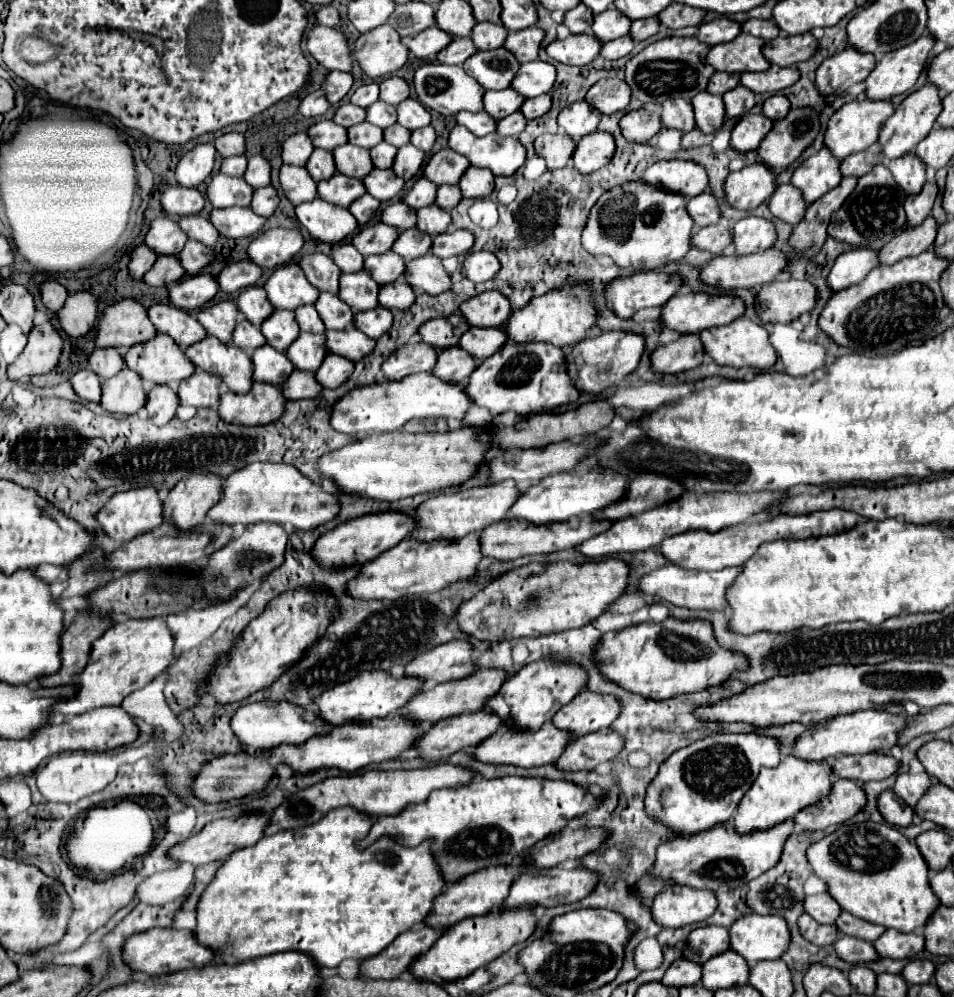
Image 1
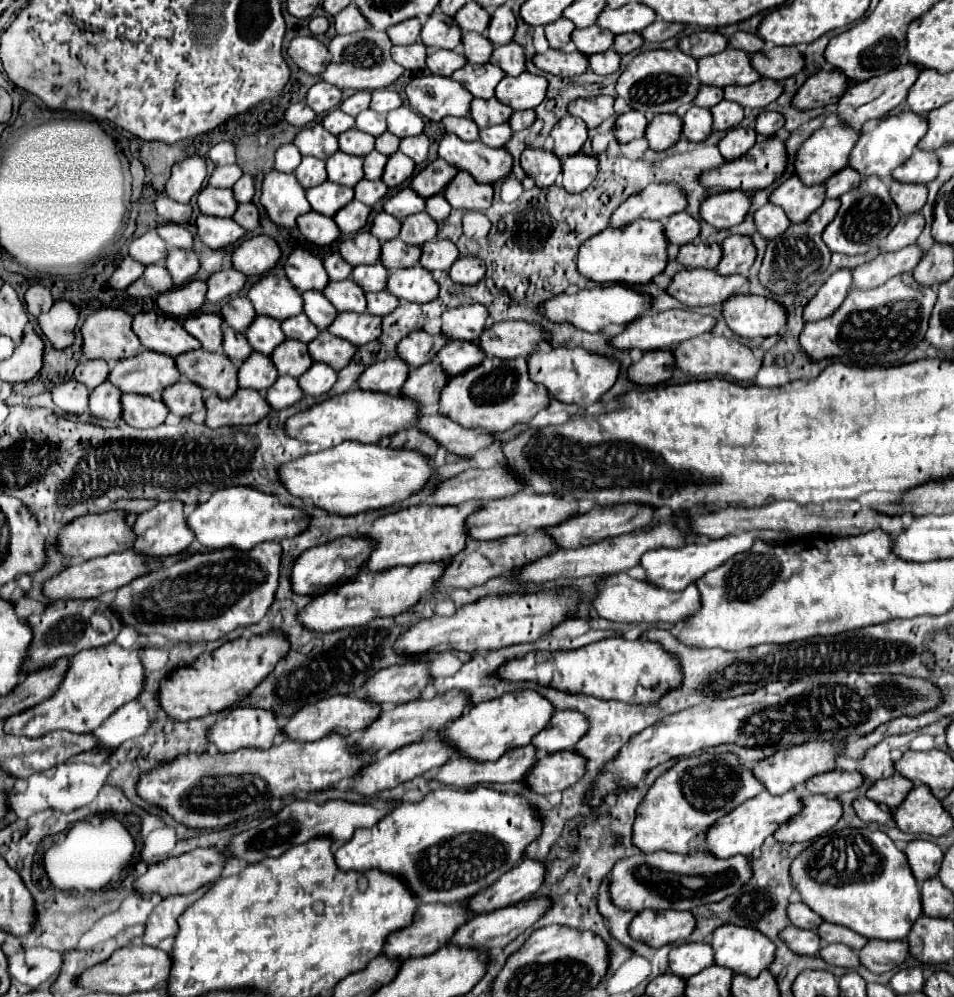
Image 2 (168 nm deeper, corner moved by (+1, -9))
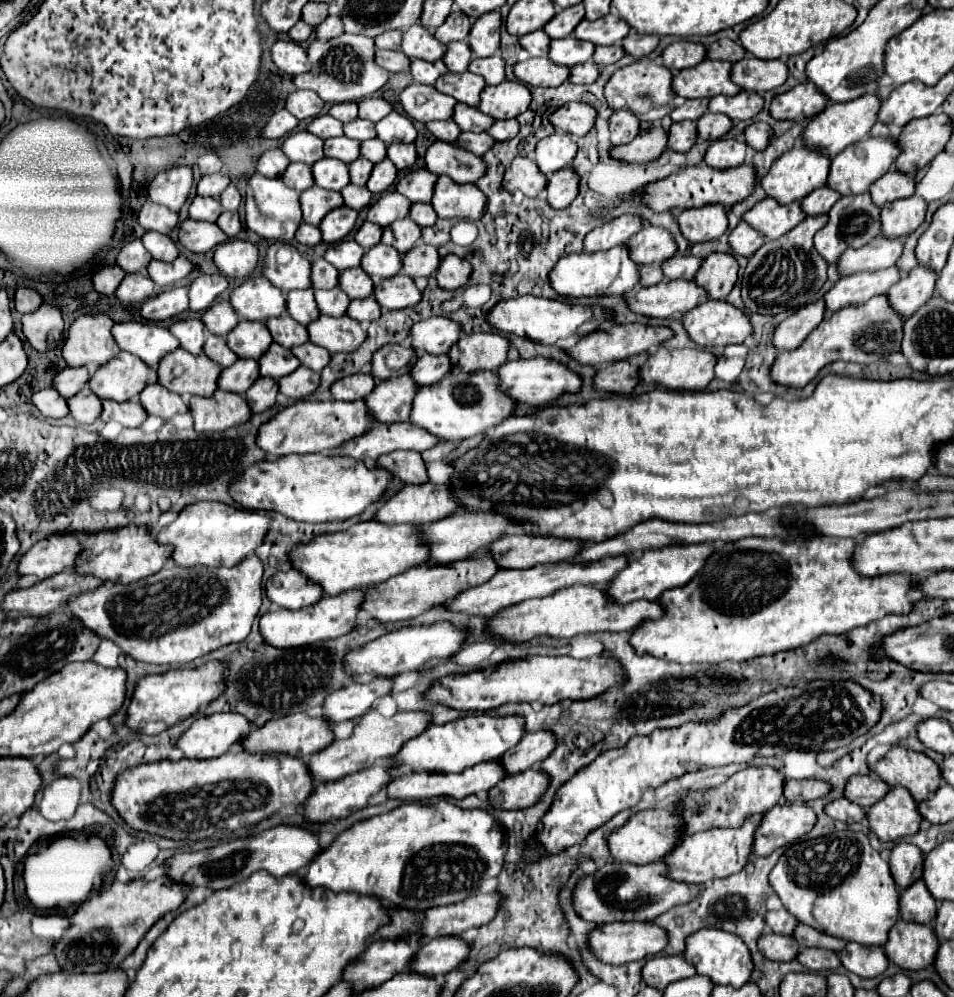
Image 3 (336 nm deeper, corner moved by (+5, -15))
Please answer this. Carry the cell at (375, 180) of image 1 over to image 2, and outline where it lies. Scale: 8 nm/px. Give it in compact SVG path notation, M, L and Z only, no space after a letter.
M363 179L359 181L359 185L355 185L355 199L373 207L379 199L383 199L387 195L387 185L379 179L379 181L369 181L369 179Z

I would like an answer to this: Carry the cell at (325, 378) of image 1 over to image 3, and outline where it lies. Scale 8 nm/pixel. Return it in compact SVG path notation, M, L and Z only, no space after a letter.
M299 367L291 375L279 379L279 389L289 399L299 401L299 399L305 399L311 393L315 393L317 387L319 387L319 383L321 383L319 373L315 373L315 371L307 369L307 367Z

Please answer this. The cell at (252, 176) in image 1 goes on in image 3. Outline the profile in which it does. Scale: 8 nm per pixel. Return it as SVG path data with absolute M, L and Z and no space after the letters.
M229 185L223 193L221 193L221 205L225 211L237 211L241 205L241 193L237 191L235 185Z

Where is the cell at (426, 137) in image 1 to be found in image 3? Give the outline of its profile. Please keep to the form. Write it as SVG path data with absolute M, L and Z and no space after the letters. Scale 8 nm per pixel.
M395 143L395 145L389 145L387 157L389 157L399 169L409 169L409 167L415 165L415 159L417 159L415 143Z

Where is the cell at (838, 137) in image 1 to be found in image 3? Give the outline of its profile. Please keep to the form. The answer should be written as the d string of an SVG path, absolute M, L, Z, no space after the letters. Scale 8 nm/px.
M795 145L791 151L787 151L785 155L781 155L771 171L763 177L761 185L765 189L765 193L773 199L777 199L779 203L791 203L791 201L801 201L805 195L809 195L811 191L825 187L827 185L827 177L829 177L829 165L831 159L827 159L827 155L823 155L821 151L809 149L805 145Z

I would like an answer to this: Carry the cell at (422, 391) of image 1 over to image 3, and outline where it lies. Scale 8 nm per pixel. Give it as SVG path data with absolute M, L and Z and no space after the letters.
M297 401L281 409L271 421L259 429L259 447L269 457L285 457L291 453L327 453L343 443L365 435L373 427L373 417L365 401Z

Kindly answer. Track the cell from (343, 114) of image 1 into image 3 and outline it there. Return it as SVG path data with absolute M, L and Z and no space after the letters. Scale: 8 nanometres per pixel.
M319 115L313 119L313 123L307 127L307 131L311 131L313 135L317 135L321 139L331 139L331 137L343 135L343 123L339 123L331 115Z

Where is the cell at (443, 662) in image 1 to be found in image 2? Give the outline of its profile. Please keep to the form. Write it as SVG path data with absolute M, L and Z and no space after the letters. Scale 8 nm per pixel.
M407 661L375 673L363 683L365 699L371 703L407 703L413 701L423 687L431 683L427 663Z

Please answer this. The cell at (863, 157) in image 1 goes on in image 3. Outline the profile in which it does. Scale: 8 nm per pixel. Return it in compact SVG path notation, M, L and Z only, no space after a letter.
M819 187L815 189L811 195L807 195L803 199L803 211L807 211L807 215L817 215L817 213L827 213L833 203L839 201L839 193L831 187Z

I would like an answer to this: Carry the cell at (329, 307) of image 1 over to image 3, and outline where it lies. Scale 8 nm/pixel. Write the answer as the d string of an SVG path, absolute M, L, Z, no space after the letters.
M311 289L291 291L287 295L287 311L289 311L289 315L295 321L299 321L303 325L313 323L321 315L319 309L317 309L317 303L315 303L315 297L313 297L313 291Z

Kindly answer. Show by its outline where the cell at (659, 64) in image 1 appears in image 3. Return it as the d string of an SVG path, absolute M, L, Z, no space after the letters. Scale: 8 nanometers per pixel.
M643 57L613 73L613 77L605 85L605 99L613 111L625 109L625 111L631 111L633 115L637 115L641 121L657 123L665 115L671 115L671 111L675 109L677 95L675 95L671 83L673 83L671 69L667 69L665 65L661 65L649 57Z

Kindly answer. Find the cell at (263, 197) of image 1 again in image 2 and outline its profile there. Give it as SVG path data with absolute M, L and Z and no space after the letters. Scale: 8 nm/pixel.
M243 203L237 205L237 211L233 215L233 221L237 221L239 225L243 225L243 229L253 231L259 227L259 211L253 203Z

